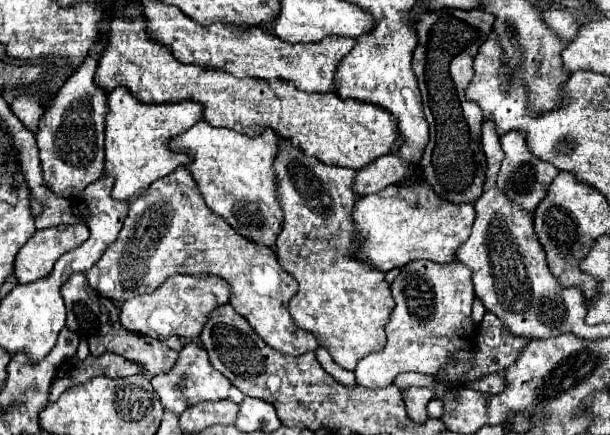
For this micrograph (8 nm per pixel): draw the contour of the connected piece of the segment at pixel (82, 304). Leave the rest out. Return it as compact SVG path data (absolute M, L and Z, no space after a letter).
M85 273L69 275L69 279L61 285L61 297L67 307L67 327L79 333L79 337L87 339L91 355L103 355L103 353L121 355L133 363L143 365L145 373L151 377L161 371L169 371L173 367L183 347L179 337L171 335L169 339L153 339L153 337L145 337L145 335L139 335L135 331L127 331L125 327L121 327L119 307L111 299L97 295L97 291L89 287Z

